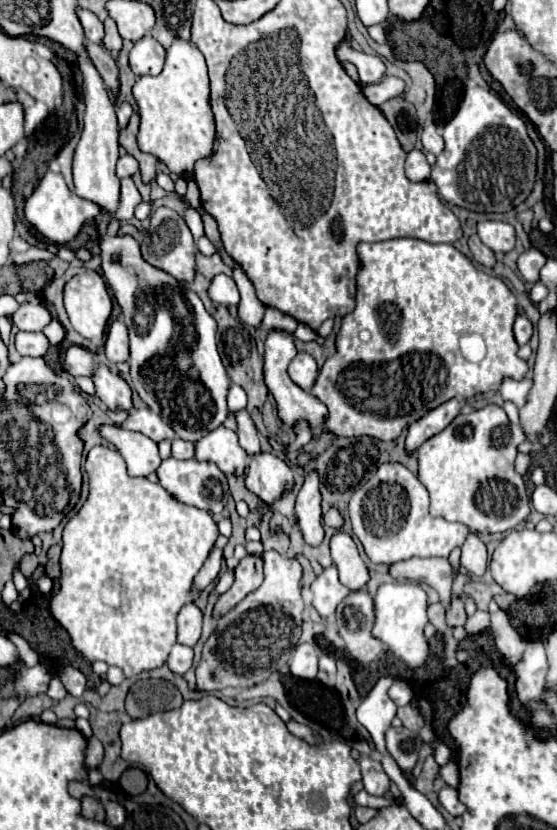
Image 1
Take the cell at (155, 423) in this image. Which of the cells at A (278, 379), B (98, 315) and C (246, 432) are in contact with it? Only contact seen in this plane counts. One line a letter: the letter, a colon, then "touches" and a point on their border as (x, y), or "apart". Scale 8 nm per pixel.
A: apart
B: apart
C: apart

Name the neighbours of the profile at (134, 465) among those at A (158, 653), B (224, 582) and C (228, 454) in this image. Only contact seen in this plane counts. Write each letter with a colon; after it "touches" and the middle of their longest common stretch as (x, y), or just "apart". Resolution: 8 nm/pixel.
A: touches (126, 467)
B: apart
C: apart

